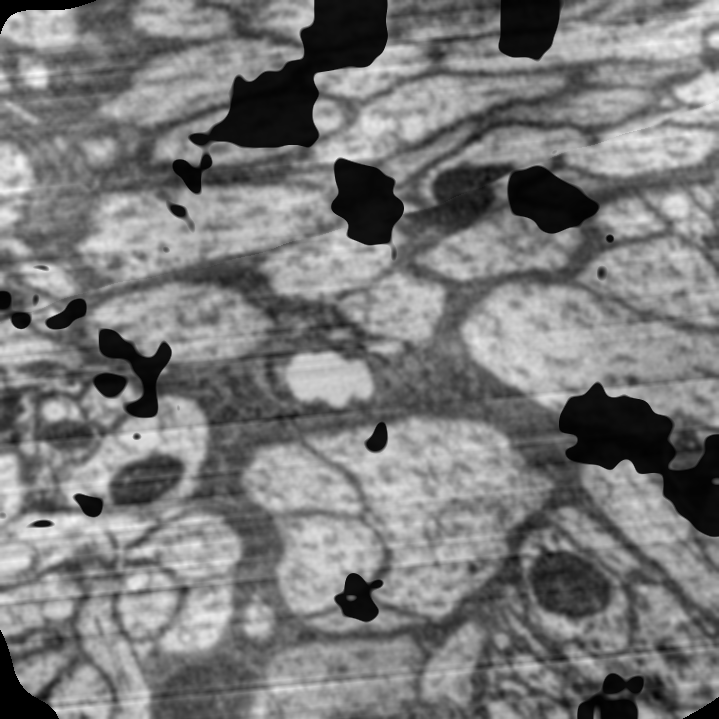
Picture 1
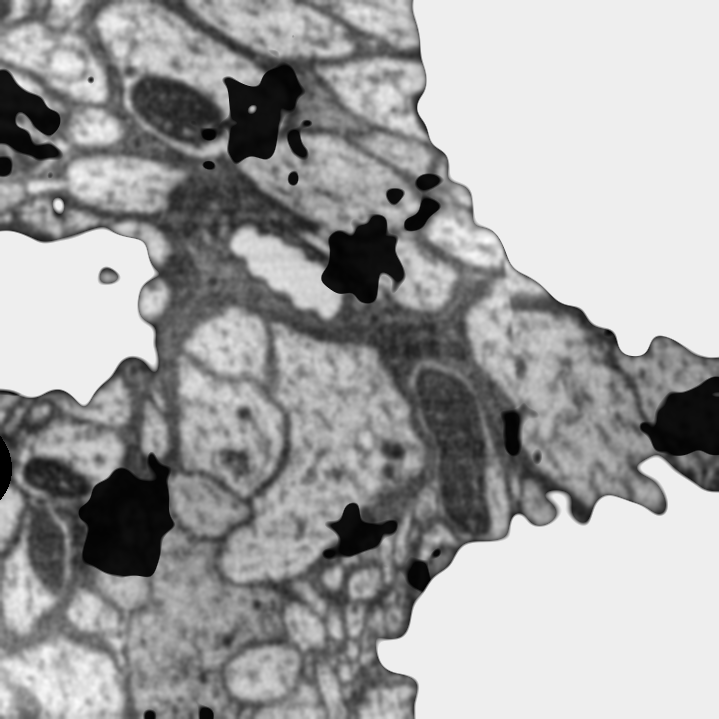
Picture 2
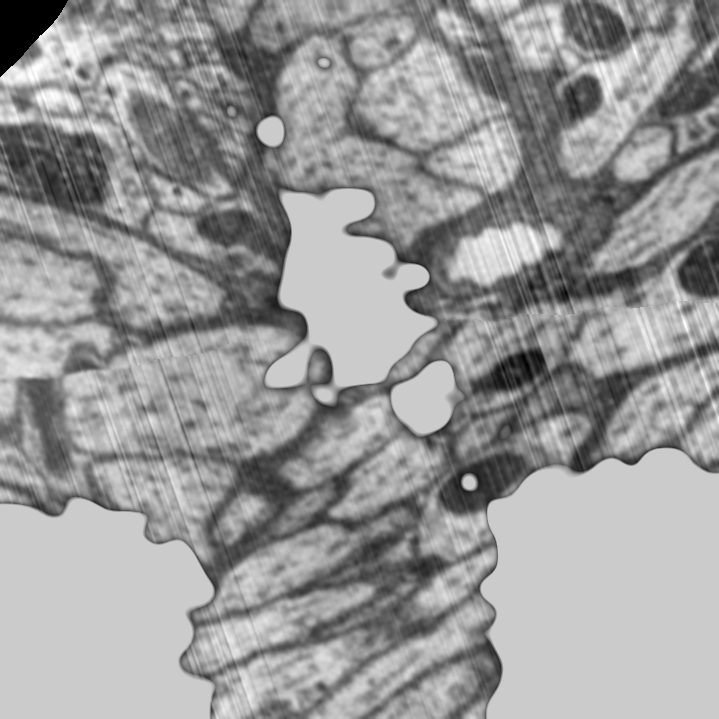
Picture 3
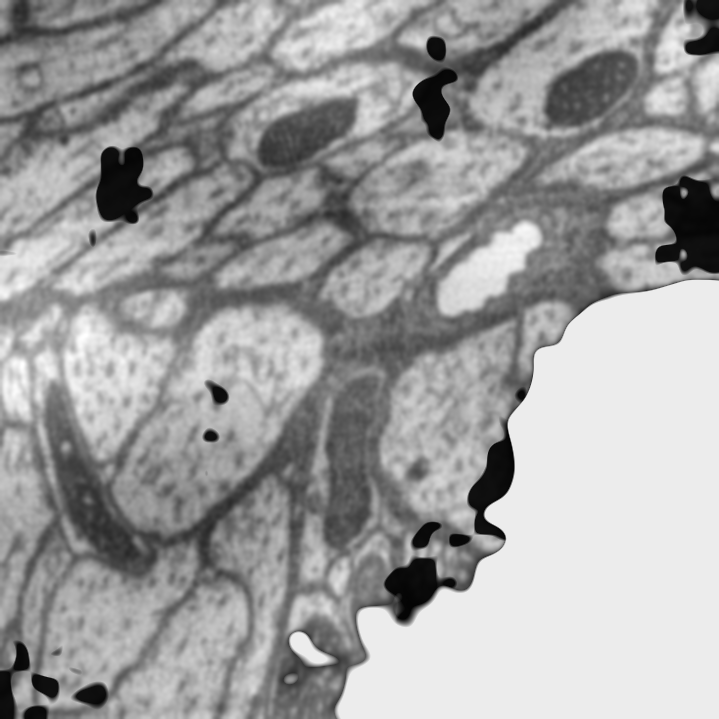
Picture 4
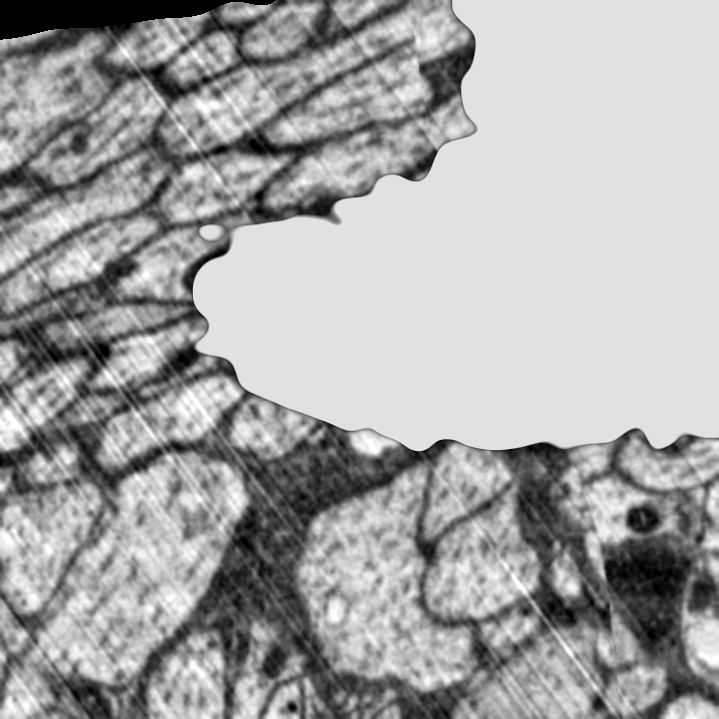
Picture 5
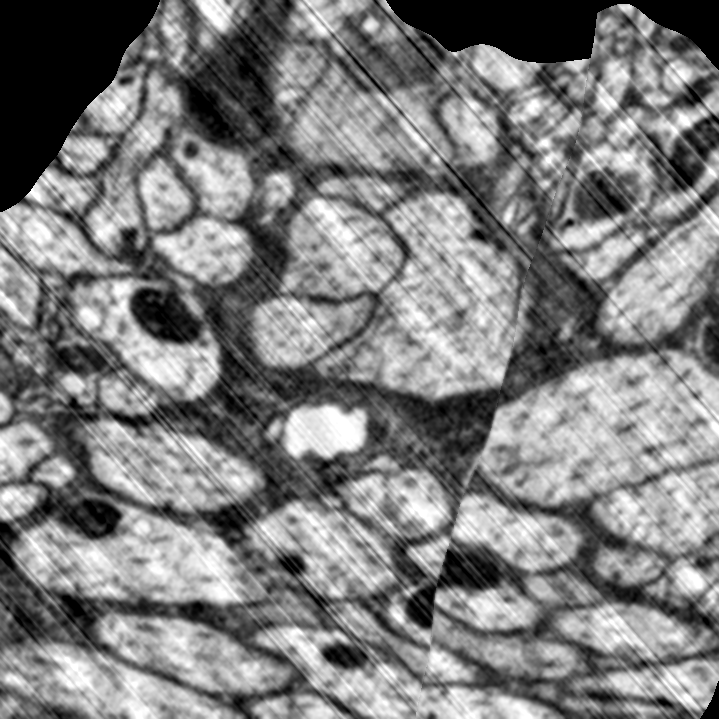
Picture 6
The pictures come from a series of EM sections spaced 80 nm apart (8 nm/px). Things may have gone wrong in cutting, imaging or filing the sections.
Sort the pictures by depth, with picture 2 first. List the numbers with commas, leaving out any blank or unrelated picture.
2, 4, 3, 5, 6, 1

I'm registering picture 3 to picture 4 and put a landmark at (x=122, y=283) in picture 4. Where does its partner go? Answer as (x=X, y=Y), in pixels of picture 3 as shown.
(x=268, y=549)

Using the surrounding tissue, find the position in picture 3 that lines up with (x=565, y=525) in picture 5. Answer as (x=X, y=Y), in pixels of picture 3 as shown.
(x=480, y=50)

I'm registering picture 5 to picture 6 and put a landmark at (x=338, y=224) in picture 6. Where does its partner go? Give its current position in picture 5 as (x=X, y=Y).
(x=492, y=602)

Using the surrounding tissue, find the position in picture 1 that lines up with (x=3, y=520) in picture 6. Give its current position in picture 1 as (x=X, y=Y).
(x=23, y=259)

